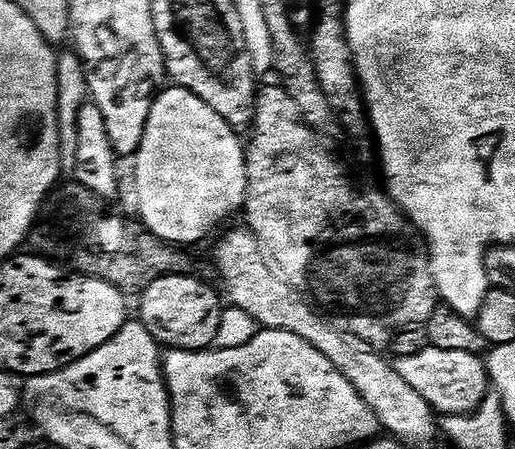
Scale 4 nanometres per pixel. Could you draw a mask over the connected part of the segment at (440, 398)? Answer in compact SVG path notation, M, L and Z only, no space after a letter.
M431 345L423 349L423 353L415 353L415 357L394 358L392 365L399 377L403 377L403 381L407 381L407 385L442 416L474 414L491 391L487 363L481 355L455 353Z

